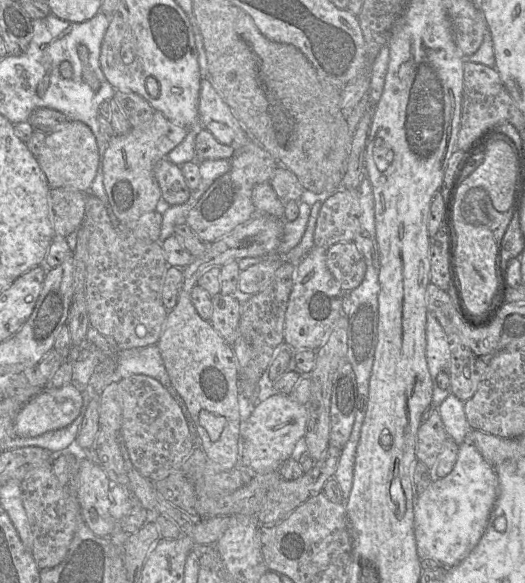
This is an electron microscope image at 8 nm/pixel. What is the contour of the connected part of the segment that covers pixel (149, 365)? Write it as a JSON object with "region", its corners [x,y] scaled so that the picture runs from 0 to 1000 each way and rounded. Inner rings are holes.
{"region":[[[170,557],[166,583],[192,602],[200,619],[215,624],[210,655],[272,642],[301,652],[314,666],[331,666],[299,590],[215,602],[200,578]]]}

